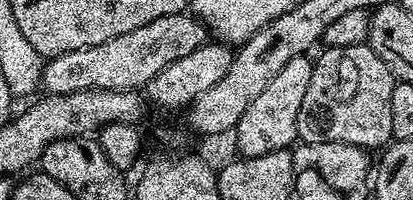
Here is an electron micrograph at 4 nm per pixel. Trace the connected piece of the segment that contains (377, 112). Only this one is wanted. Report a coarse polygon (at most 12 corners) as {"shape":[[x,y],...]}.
{"shape":[[366,43],[314,58],[298,140],[392,140],[395,76]]}

